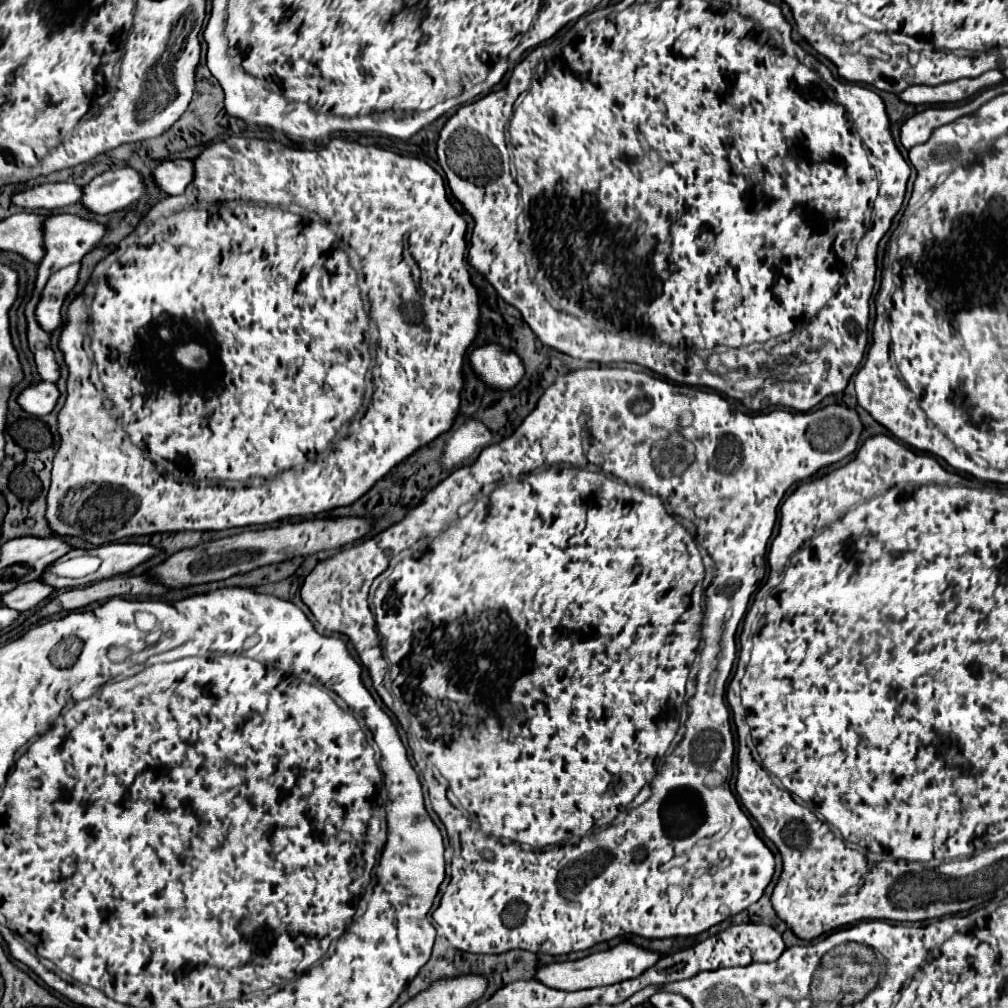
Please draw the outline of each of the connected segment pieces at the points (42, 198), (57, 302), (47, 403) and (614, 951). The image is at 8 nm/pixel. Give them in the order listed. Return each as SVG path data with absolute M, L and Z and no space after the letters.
M70 182L42 184L14 194L12 204L24 210L54 210L54 208L76 204L80 200L80 194L82 194L82 188Z
M80 264L66 266L64 270L58 270L52 274L48 284L42 290L42 298L36 306L36 322L42 326L42 330L52 332L60 326L60 306L66 298L66 294L74 288L78 280Z
M38 382L34 386L28 386L24 388L16 402L20 404L22 410L26 410L28 414L34 414L34 416L44 416L48 412L52 412L52 408L56 406L56 400L58 400L60 392L56 388L56 384L52 382Z
M622 942L616 948L610 948L606 952L594 952L582 960L576 962L554 962L554 964L542 964L536 968L534 978L538 982L544 982L546 986L552 986L554 990L564 990L564 992L576 992L576 990L586 990L586 988L596 988L596 986L610 986L616 982L624 982L630 978L640 976L644 970L654 966L658 962L660 954L648 952L644 948L638 948L634 944Z

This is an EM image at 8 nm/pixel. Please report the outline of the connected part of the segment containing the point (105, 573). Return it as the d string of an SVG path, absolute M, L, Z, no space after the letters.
M104 544L104 546L98 546L98 548L90 548L90 550L84 550L84 554L90 554L90 556L98 556L102 560L100 568L90 574L90 576L84 576L84 578L78 578L78 580L70 580L70 578L54 578L58 584L58 588L76 588L76 586L86 586L86 584L92 584L92 582L98 582L98 580L106 580L106 578L112 578L116 574L124 574L128 570L132 570L134 566L146 562L148 558L156 556L158 550L150 544Z

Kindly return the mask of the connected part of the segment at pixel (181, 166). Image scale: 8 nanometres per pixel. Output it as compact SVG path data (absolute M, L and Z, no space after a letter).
M164 160L154 168L152 178L164 194L182 194L192 182L192 160Z

